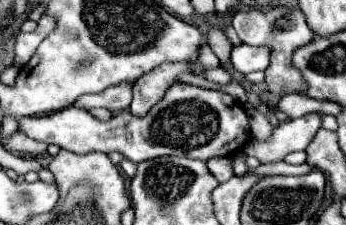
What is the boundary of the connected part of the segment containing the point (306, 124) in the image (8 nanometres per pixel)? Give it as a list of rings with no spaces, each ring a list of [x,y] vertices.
[[[305,114],[301,118],[281,122],[277,128],[273,128],[273,132],[267,140],[251,138],[245,144],[243,152],[247,156],[255,156],[261,164],[281,162],[287,154],[297,152],[297,150],[305,150],[319,128],[321,128],[319,116]]]

